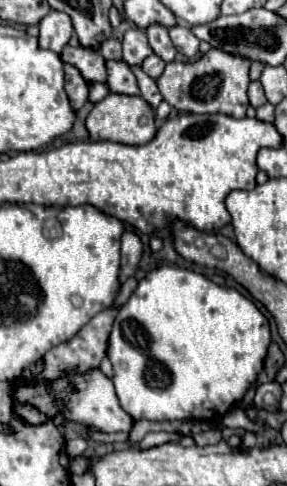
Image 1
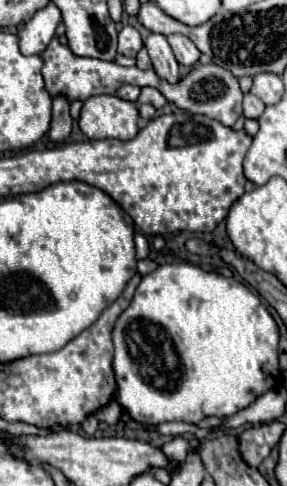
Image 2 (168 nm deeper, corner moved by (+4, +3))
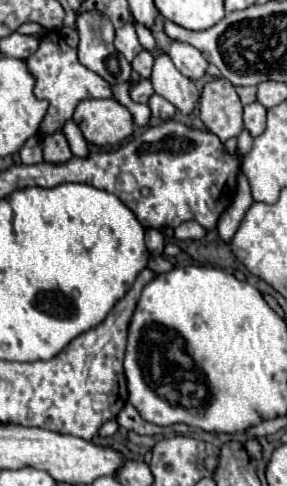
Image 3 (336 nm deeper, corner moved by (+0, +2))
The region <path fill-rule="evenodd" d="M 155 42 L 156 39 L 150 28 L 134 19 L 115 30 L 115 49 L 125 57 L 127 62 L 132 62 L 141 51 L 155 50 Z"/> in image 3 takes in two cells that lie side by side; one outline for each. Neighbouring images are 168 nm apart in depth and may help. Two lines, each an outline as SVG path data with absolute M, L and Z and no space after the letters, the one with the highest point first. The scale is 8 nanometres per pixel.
M134 19L132 20L132 24L135 26L135 31L144 50L149 52L155 50L156 39L152 35L150 28L146 27L144 23L140 23L140 21Z
M132 22L116 28L114 45L118 53L121 53L127 62L132 62L141 51L144 51Z

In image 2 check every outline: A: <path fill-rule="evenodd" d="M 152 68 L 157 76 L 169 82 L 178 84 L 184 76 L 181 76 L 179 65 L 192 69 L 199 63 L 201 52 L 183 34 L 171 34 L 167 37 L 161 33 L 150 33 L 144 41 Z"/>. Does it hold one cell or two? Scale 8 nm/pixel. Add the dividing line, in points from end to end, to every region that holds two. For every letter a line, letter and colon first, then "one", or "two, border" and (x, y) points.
A: two, border (167, 37), (166, 40), (172, 49), (172, 54), (180, 64)

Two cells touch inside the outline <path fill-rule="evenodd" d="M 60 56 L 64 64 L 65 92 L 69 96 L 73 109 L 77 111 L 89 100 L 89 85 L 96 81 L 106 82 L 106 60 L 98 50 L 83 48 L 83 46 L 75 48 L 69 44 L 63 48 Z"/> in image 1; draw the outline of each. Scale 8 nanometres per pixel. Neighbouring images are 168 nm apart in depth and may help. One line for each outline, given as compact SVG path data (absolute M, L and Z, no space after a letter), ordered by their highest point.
M68 44L63 48L60 56L63 63L71 63L77 67L88 83L106 82L106 60L98 50L83 48L83 46L75 48Z
M67 62L63 64L65 72L65 92L69 96L73 109L77 111L89 100L90 83L86 81L77 67Z

